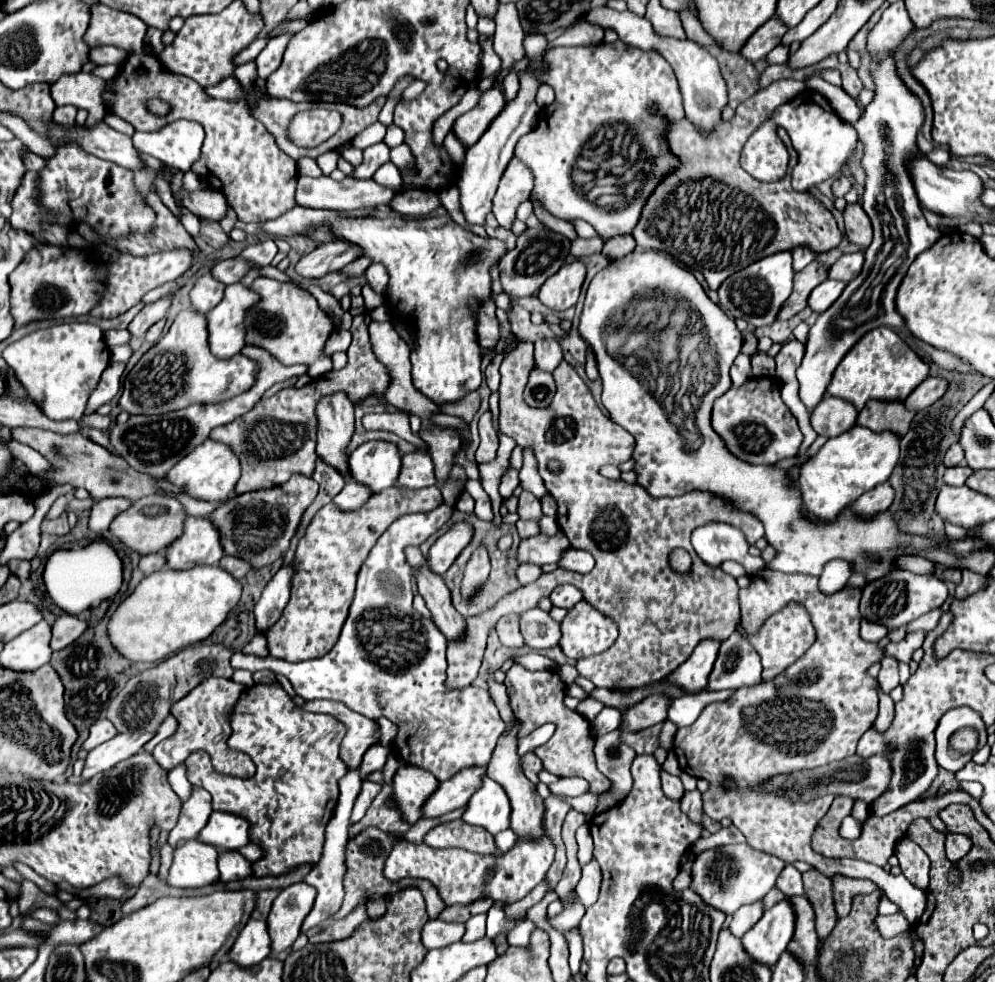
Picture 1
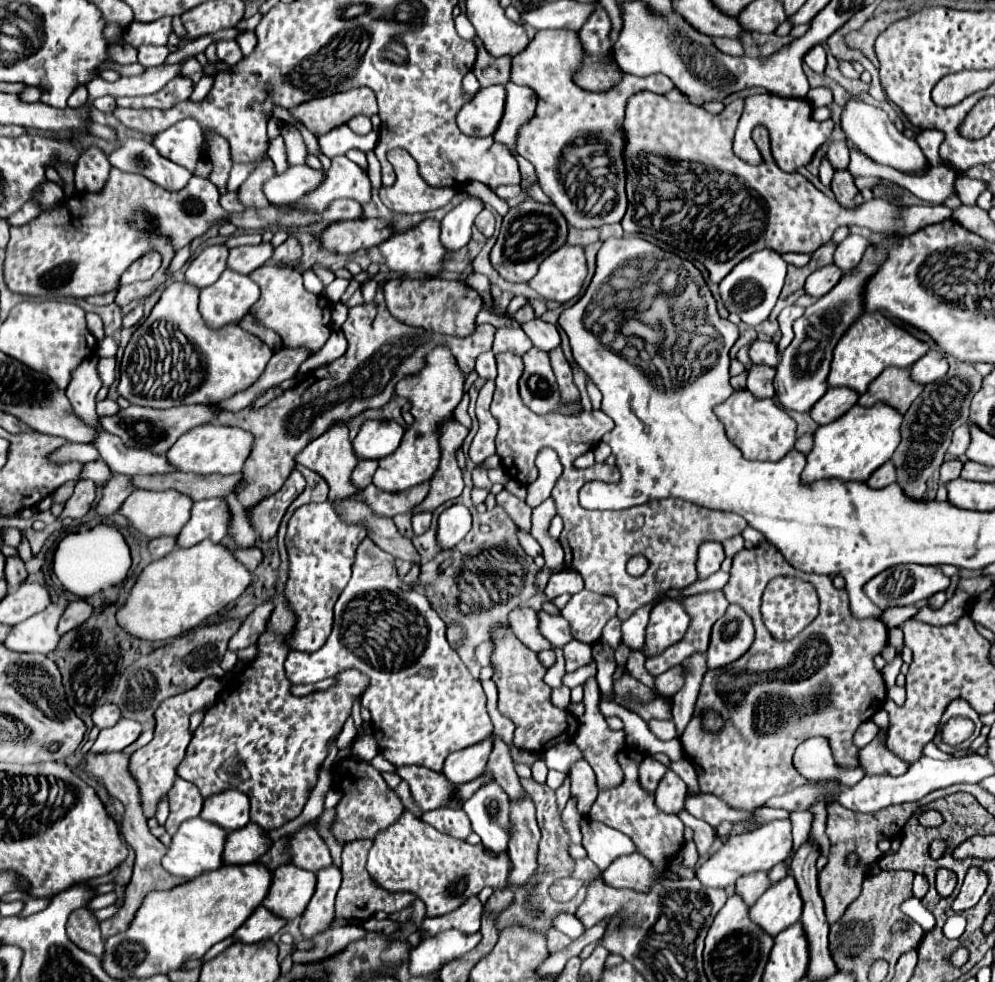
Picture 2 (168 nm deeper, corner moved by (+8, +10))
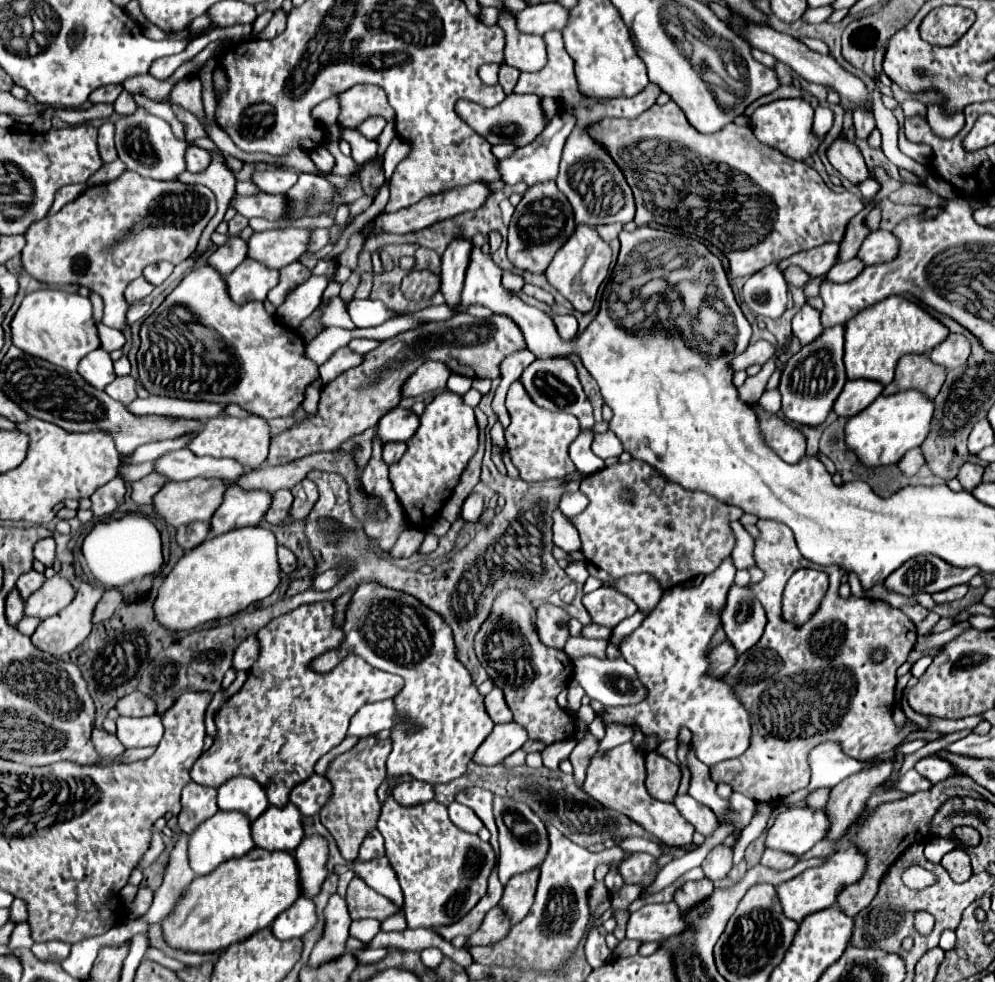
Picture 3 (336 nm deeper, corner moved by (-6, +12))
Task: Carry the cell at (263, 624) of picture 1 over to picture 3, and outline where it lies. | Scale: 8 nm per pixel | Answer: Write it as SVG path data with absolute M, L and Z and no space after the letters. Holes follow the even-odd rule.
M256 635L244 639L240 643L240 647L236 649L234 653L234 659L232 659L232 669L236 671L248 671L252 667L252 663L256 661L258 657L258 645L256 645Z

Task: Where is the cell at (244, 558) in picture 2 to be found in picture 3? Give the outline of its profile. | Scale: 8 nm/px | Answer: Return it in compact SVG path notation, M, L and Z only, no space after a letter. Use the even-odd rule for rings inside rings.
M288 547L278 549L278 561L280 561L282 573L292 573L296 569L296 557Z

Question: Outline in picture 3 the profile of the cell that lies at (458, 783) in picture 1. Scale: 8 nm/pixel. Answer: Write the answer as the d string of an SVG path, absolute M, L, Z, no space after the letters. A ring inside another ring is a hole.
M514 721L494 725L492 733L484 739L484 745L474 755L474 761L480 765L498 765L508 755L518 751L528 741L528 733Z

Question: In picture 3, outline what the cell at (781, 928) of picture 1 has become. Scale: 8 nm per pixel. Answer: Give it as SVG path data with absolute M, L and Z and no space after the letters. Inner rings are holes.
M850 845L846 851L842 851L842 849L836 851L822 865L810 867L804 873L800 873L798 877L794 877L794 879L776 887L782 909L784 909L784 915L788 919L794 919L794 921L800 923L806 915L816 913L816 911L826 909L826 907L832 907L838 893L842 889L858 883L864 873L866 873L866 855L864 855L864 851L860 851L856 845Z

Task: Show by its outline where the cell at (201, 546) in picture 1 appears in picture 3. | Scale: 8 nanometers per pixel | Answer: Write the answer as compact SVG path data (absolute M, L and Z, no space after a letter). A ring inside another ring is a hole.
M232 485L224 495L224 503L210 519L212 535L228 533L230 529L260 525L266 511L272 505L272 493L264 489L242 489L240 485Z

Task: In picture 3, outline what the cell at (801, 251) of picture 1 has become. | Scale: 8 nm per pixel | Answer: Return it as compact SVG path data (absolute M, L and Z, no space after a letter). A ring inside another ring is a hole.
M826 243L826 245L820 245L816 249L804 251L804 253L796 253L792 257L780 261L780 269L784 271L790 265L796 265L812 277L824 277L836 265L838 249L840 249L838 243Z

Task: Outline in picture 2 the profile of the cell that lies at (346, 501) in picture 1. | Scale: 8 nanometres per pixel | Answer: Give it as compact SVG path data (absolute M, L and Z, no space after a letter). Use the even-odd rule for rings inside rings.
M358 461L356 469L352 471L352 483L358 489L364 489L366 485L372 483L372 477L374 477L376 467L378 467L378 463L374 463L374 461Z

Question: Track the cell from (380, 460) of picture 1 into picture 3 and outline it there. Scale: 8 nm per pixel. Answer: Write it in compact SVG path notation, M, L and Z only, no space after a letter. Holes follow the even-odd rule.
M394 407L390 409L378 423L378 439L382 443L388 443L388 441L408 441L416 429L420 425L420 419L418 415L412 411L412 409L404 409L404 407Z

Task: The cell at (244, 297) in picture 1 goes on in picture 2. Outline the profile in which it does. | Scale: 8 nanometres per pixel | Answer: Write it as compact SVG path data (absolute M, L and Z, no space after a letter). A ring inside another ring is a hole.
M224 271L220 279L200 291L200 313L210 329L238 323L258 301L260 289L248 275Z

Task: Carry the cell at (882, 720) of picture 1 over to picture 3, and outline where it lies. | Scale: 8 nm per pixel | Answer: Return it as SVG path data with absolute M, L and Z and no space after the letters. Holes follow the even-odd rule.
M932 755L920 759L914 769L920 775L924 775L926 779L930 779L932 783L940 783L940 781L944 781L956 773L954 765L948 765L948 761L940 759L940 757L932 757Z

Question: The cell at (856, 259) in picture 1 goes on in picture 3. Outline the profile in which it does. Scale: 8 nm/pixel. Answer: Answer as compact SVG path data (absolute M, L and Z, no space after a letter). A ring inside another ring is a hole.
M872 231L866 239L864 245L860 247L858 257L866 265L876 265L884 261L892 261L898 255L898 239L890 231Z

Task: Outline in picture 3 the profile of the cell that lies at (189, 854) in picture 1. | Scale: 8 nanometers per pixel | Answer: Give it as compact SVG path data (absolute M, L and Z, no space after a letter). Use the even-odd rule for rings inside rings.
M218 811L214 817L200 823L198 829L190 835L190 841L188 841L188 861L190 861L192 871L196 875L208 875L220 863L234 859L234 857L242 857L250 849L254 849L250 823L252 823L250 817L246 817L246 813L240 813L240 811L232 811L232 813Z

